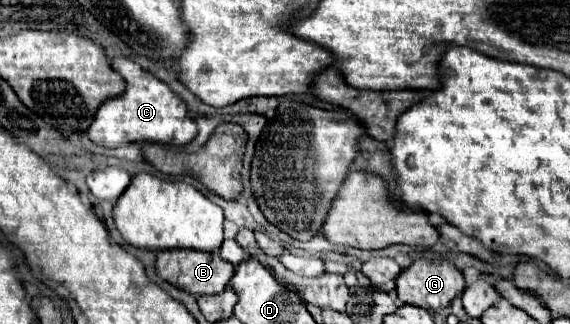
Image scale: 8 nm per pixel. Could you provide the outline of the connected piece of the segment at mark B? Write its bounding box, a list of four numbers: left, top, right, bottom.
[155,250,235,296]

